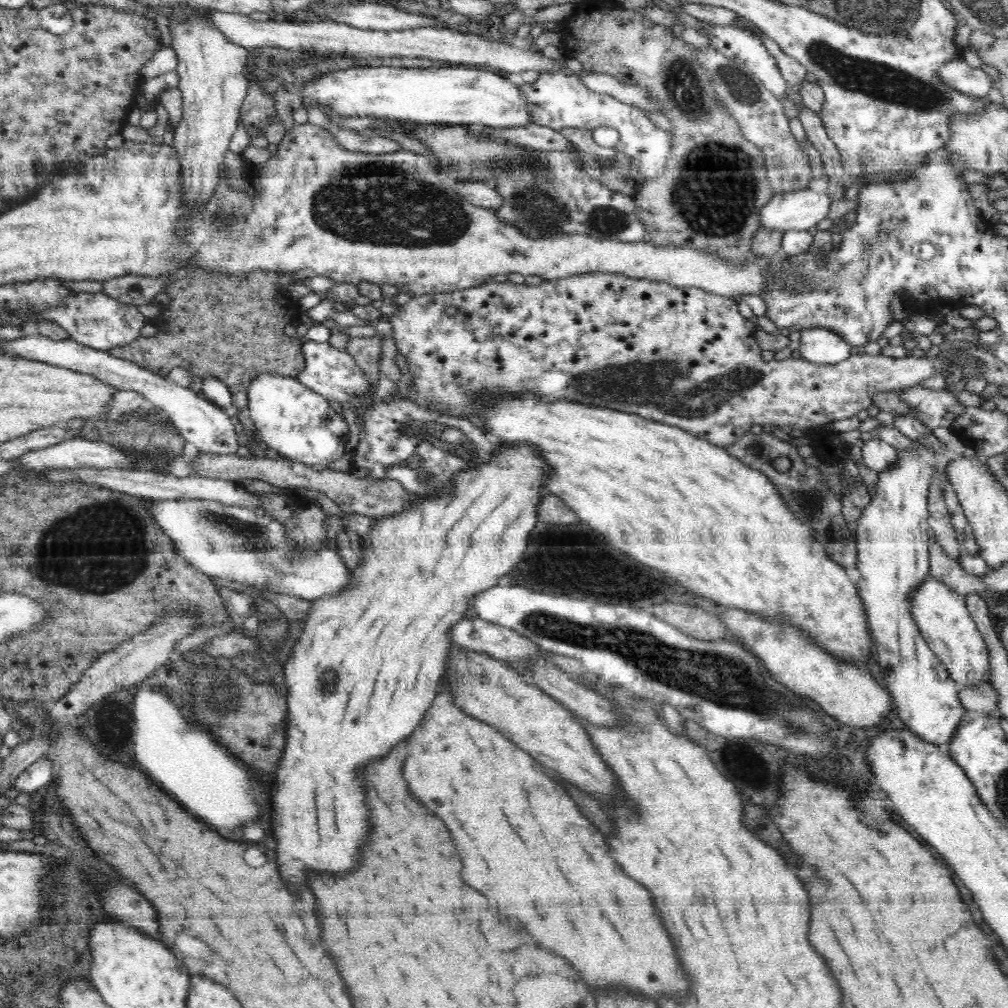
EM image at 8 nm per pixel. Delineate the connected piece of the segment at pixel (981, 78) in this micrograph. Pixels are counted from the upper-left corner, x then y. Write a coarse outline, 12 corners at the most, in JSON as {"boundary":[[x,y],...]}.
{"boundary":[[966,61],[948,62],[938,77],[970,96],[988,96],[994,79]]}

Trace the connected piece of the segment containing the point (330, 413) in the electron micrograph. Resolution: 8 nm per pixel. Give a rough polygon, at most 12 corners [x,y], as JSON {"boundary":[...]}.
{"boundary":[[297,378],[250,382],[258,437],[326,468],[346,454],[339,409]]}

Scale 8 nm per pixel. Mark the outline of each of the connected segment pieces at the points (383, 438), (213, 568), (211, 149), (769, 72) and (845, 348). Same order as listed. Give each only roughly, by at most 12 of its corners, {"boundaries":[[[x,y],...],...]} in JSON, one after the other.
{"boundaries":[[[388,395],[359,421],[353,468],[413,496],[487,464],[470,420]],[[146,499],[179,559],[310,602],[350,584],[328,546],[298,554],[271,516]],[[208,9],[170,20],[183,94],[172,147],[206,204],[241,118],[248,51]],[[706,23],[711,46],[761,80],[778,100],[788,84],[757,35]],[[804,329],[802,359],[837,364],[852,347],[832,331]]]}

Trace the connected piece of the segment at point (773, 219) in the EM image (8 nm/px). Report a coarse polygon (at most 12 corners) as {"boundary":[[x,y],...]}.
{"boundary":[[816,190],[776,193],[761,210],[770,230],[812,230],[833,198]]}

